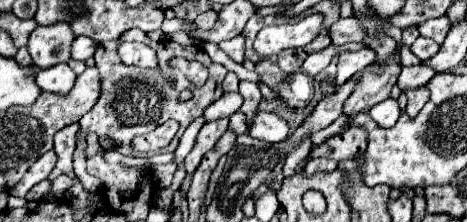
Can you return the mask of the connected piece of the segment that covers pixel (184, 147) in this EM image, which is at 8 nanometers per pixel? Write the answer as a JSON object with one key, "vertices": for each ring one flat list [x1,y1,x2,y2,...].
{"vertices":[[200,116,188,126,185,132,183,132,183,136,181,136,179,140,179,146,177,146,177,150,175,150,175,160,173,160,177,166,179,166,179,164,185,160,185,156,191,152,197,134,205,122,203,116]]}

